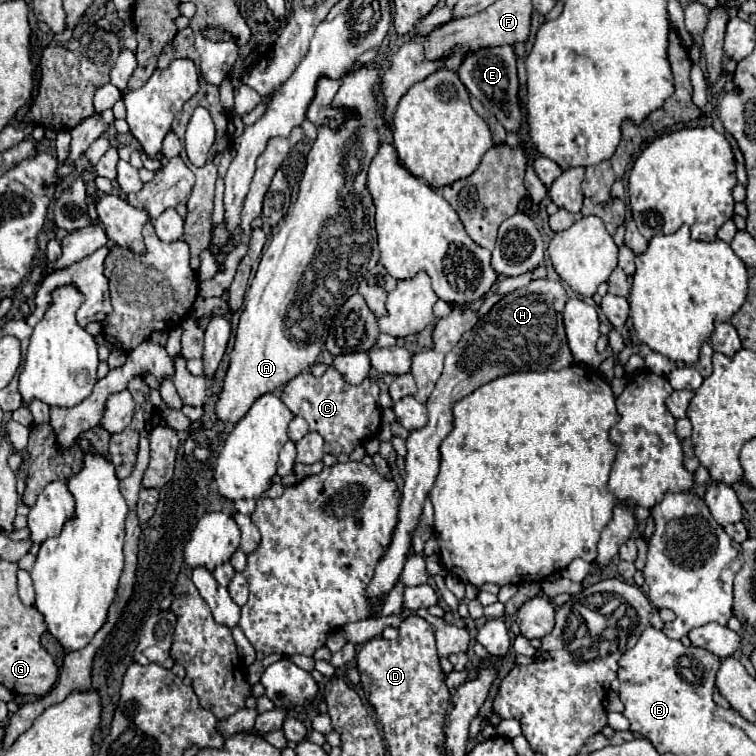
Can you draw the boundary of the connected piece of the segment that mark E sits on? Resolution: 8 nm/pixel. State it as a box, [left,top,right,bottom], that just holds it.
[458,45,524,133]

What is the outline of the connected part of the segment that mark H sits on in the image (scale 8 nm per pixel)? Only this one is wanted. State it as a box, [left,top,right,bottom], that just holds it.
[366,279,572,615]

